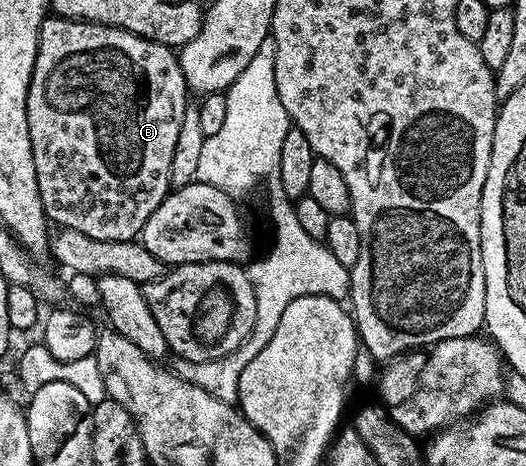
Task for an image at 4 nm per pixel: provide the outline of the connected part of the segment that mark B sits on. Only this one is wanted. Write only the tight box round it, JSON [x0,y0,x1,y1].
[28,17,188,241]

